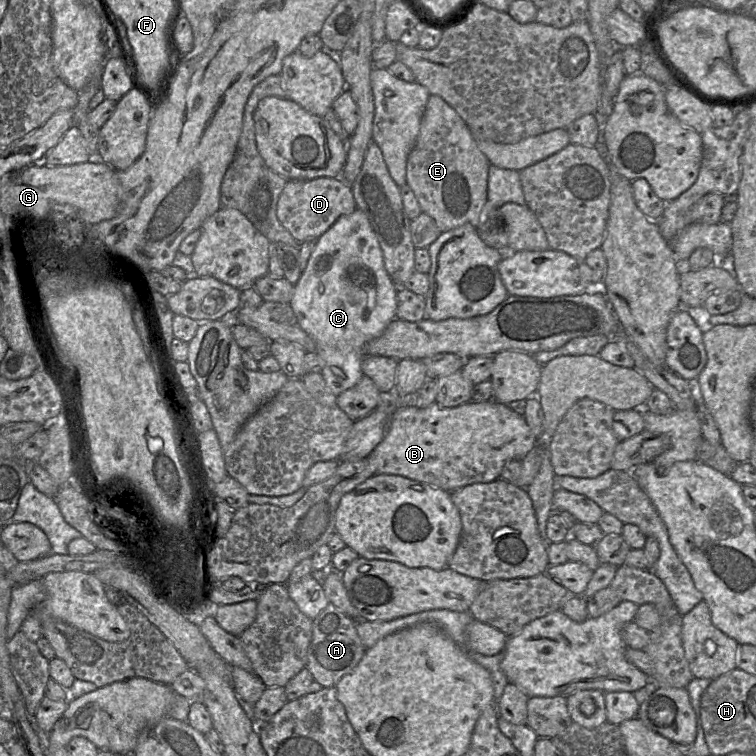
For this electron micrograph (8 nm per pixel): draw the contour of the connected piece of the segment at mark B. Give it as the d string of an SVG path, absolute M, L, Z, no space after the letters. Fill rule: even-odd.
M488 400L482 402L469 401L460 406L453 408L444 408L436 402L426 408L417 408L414 405L401 405L392 414L383 440L367 457L370 468L373 470L373 475L376 474L391 474L404 476L406 478L427 483L435 488L446 491L454 491L461 487L474 483L489 483L501 478L501 472L504 465L512 460L523 459L536 445L537 438L532 433L522 414L511 409L509 406L502 404L496 400Z

